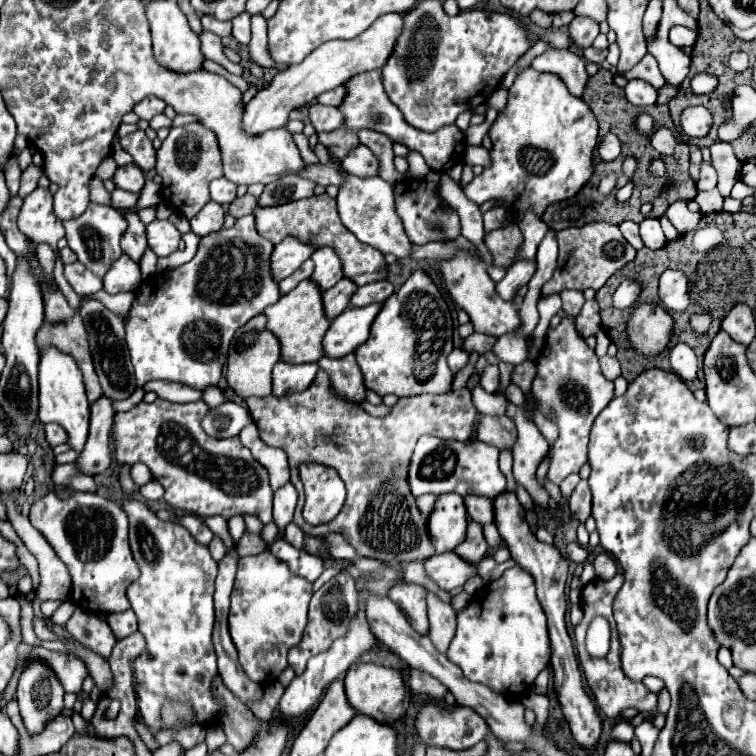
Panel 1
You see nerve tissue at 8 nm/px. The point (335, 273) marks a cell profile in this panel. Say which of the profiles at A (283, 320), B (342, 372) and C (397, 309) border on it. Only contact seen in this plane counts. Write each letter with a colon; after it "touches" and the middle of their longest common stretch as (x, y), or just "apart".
A: touches (317, 284)
B: apart
C: apart

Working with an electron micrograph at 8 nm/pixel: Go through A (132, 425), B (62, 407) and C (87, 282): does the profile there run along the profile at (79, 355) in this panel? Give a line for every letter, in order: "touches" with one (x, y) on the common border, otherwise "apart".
A: apart
B: touches (75, 363)
C: apart

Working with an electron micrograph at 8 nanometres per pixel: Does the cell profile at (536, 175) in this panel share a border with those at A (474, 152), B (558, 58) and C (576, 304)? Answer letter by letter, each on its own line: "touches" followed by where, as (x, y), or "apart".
A: touches (490, 159)
B: touches (559, 77)
C: apart

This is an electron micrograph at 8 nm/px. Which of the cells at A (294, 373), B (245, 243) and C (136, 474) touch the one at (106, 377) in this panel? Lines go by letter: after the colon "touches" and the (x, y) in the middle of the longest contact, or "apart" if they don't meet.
A: apart
B: touches (128, 353)
C: apart

